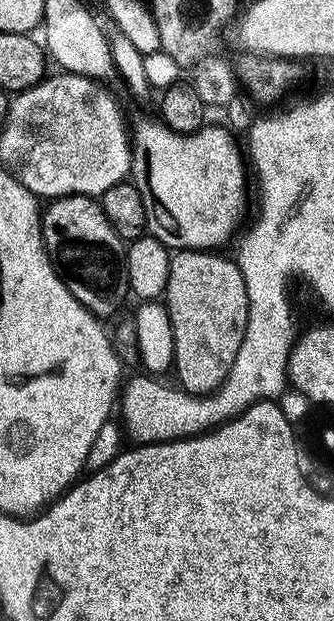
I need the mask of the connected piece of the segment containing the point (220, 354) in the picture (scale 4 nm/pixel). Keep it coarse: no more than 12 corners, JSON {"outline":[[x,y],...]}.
{"outline":[[170,257],[164,303],[177,383],[204,396],[244,342],[242,269]]}

